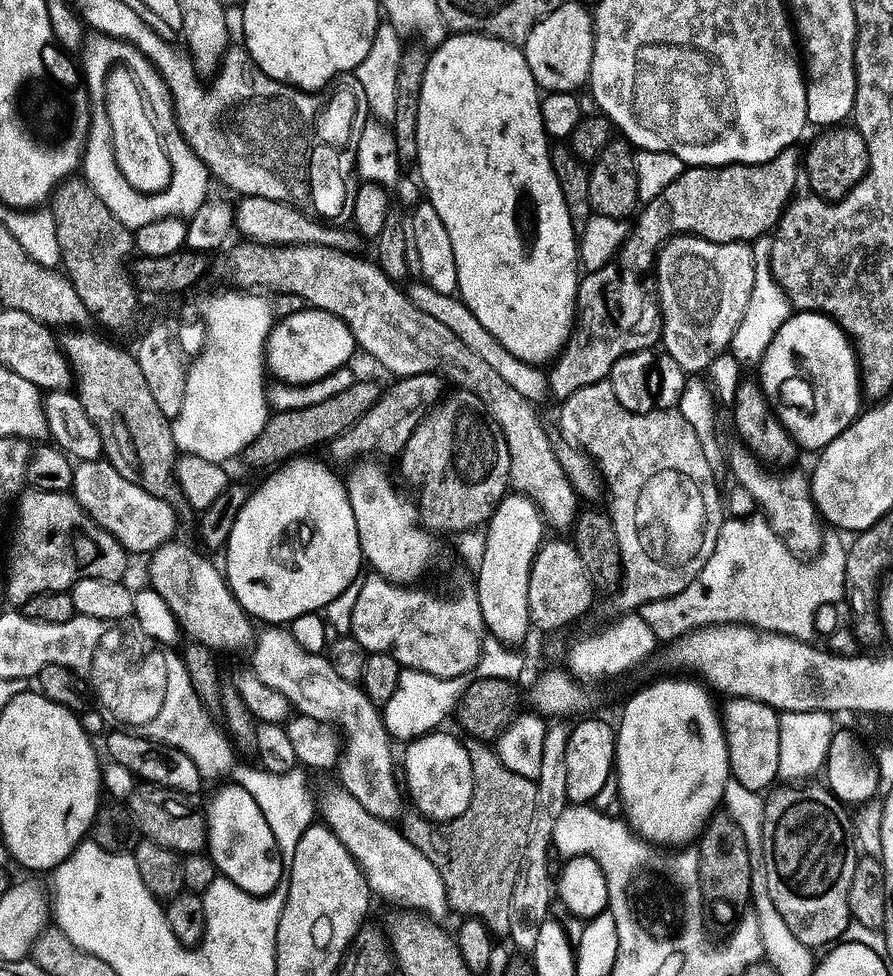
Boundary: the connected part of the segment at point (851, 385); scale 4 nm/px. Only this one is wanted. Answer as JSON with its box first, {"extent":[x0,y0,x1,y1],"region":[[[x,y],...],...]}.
{"extent":[758,313,864,451],"region":[[[795,313],[775,336],[758,371],[780,424],[803,451],[825,450],[861,415],[864,393],[859,357],[855,345],[829,316]]]}

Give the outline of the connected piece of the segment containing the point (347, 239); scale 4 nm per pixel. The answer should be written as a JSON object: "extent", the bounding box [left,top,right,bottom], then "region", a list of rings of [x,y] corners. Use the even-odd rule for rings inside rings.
{"extent":[235,196,361,254],"region":[[[249,196],[239,201],[239,206],[235,209],[235,231],[244,235],[245,241],[254,244],[271,244],[276,248],[291,248],[298,244],[313,244],[323,248],[333,248],[339,252],[349,254],[359,253],[361,250],[361,237],[355,231],[347,232],[342,226],[333,226],[315,215],[307,216],[304,212],[296,209],[295,203],[274,202],[270,198],[258,198]]]}

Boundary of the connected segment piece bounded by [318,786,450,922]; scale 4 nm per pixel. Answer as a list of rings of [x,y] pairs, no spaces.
[[[335,786],[324,797],[319,797],[318,812],[323,823],[330,831],[338,834],[338,840],[358,862],[368,879],[368,885],[373,893],[404,910],[421,913],[437,922],[443,921],[444,915],[449,915],[448,891],[442,882],[442,874],[405,837],[403,831],[393,823],[374,818],[358,798],[344,791],[343,787]]]

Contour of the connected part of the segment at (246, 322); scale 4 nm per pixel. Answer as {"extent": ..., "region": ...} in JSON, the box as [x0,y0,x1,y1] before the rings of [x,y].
{"extent":[172,290,274,465],"region":[[[231,290],[216,298],[204,298],[200,302],[202,321],[208,331],[205,348],[191,361],[186,382],[185,404],[180,416],[172,425],[173,436],[181,453],[200,457],[210,463],[223,465],[243,455],[249,444],[264,432],[270,409],[266,397],[266,349],[274,327],[272,308],[267,297],[254,292]]]}

